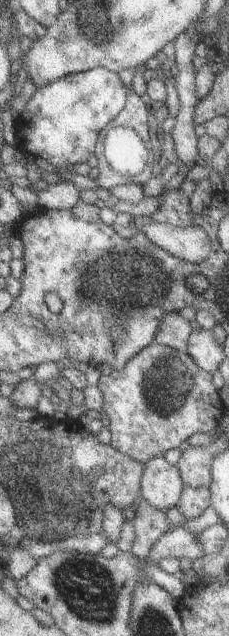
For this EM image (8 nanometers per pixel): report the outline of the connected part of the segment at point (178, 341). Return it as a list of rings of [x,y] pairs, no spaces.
[[[169,313],[164,318],[156,342],[176,348],[179,351],[187,351],[190,345],[190,338],[195,332],[193,324],[179,313]]]

